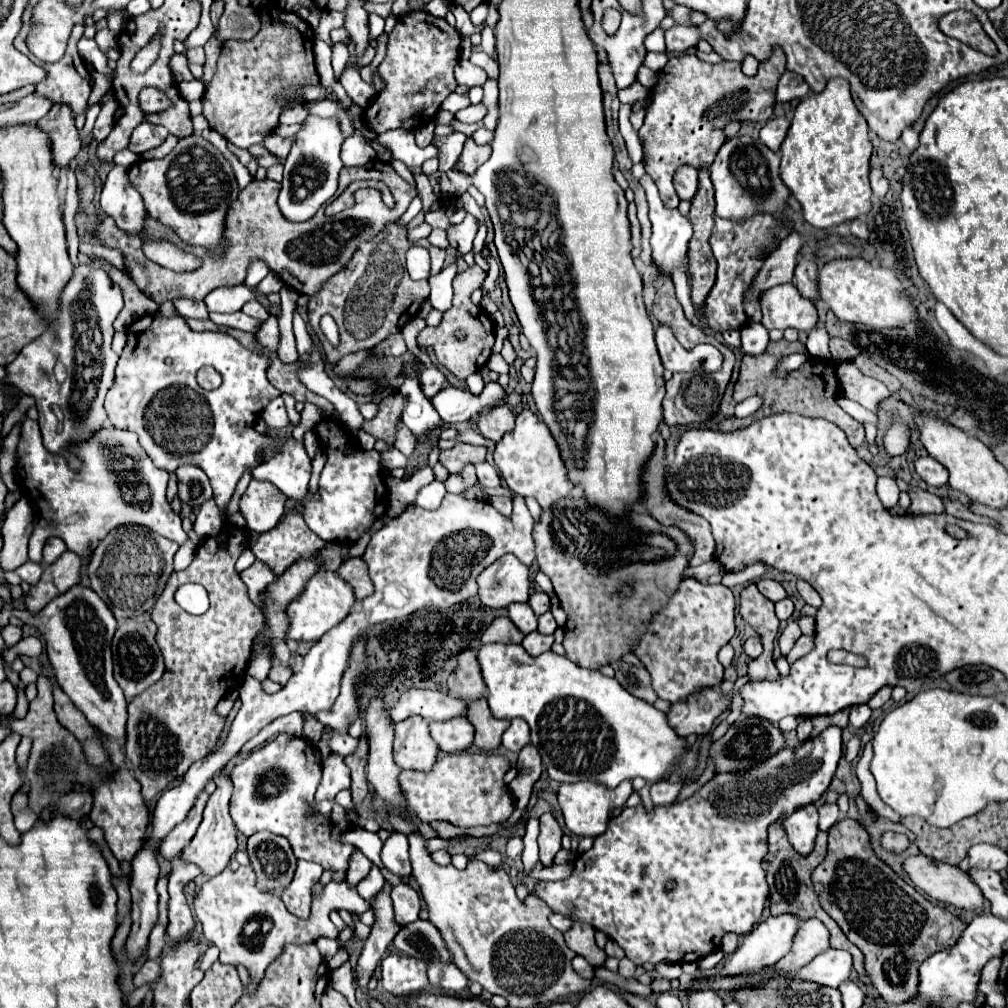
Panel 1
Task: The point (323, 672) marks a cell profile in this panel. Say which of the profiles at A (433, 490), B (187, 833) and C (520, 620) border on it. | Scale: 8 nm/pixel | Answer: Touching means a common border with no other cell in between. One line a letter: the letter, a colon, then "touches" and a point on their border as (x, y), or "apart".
A: touches (431, 509)
B: touches (182, 820)
C: apart

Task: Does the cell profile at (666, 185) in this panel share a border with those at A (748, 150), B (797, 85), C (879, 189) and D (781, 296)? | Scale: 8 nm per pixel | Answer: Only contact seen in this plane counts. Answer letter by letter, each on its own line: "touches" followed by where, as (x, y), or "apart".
A: touches (717, 152)
B: touches (776, 86)
C: apart
D: apart

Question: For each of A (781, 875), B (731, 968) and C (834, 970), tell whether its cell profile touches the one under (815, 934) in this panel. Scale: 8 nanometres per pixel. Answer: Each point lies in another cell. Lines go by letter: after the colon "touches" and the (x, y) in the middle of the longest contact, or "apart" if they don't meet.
A: touches (823, 924)
B: touches (791, 945)
C: touches (808, 962)

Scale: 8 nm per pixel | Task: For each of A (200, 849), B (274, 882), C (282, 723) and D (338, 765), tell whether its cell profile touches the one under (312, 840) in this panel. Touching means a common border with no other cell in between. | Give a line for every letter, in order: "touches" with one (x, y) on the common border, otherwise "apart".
A: touches (229, 801)
B: touches (281, 836)
C: touches (271, 739)
D: touches (318, 786)

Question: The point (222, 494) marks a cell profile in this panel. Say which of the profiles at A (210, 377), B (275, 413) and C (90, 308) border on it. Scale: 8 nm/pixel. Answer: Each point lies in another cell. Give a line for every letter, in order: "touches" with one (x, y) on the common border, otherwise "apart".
A: touches (215, 370)
B: touches (267, 404)
C: touches (108, 390)

